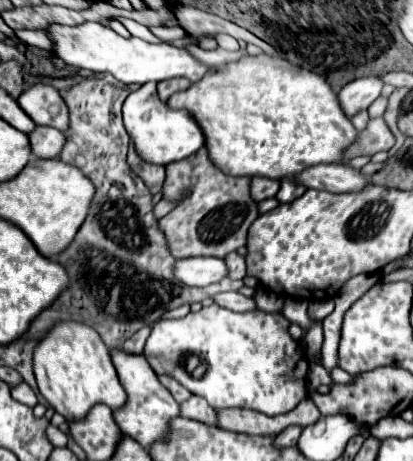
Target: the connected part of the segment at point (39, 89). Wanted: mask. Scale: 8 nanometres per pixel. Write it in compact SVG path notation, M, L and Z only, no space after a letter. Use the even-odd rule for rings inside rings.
M34 83L22 89L18 105L36 125L48 125L64 131L68 127L68 109L60 93L44 83Z

